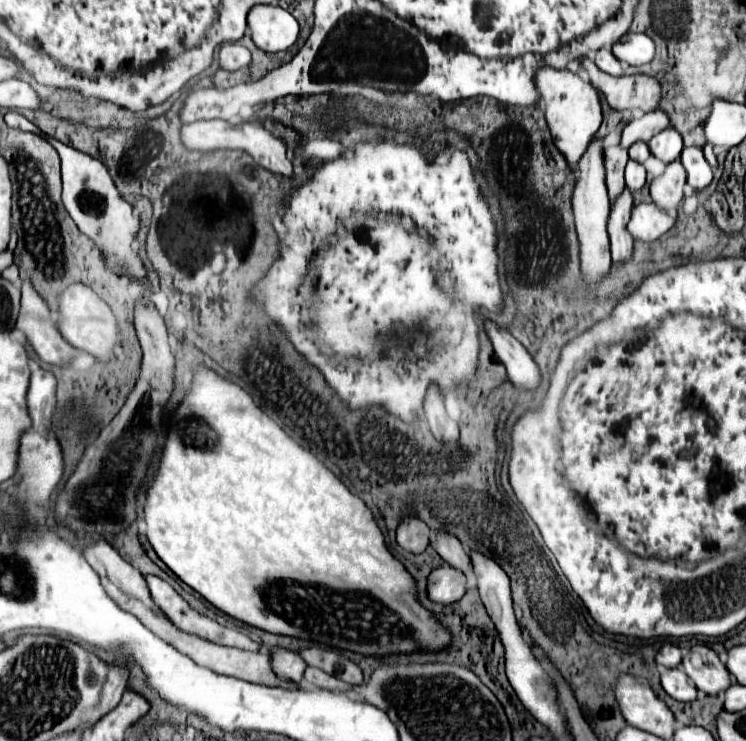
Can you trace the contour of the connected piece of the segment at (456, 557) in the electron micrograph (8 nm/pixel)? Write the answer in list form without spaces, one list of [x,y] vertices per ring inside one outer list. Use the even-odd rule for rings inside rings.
[[[438,532],[436,534],[436,552],[444,558],[446,564],[450,564],[452,568],[458,568],[462,574],[472,572],[470,554],[464,550],[464,546],[460,544],[458,538],[444,534],[444,532]]]

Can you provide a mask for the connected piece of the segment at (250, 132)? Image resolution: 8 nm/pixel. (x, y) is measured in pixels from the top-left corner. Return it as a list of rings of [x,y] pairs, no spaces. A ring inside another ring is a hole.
[[[198,120],[192,124],[182,126],[182,142],[190,150],[218,150],[218,148],[230,148],[230,150],[244,150],[248,152],[262,168],[274,172],[274,174],[284,174],[292,176],[292,162],[288,158],[288,148],[286,142],[272,132],[270,128],[262,126],[260,122],[240,122],[240,124],[230,124],[226,120]]]

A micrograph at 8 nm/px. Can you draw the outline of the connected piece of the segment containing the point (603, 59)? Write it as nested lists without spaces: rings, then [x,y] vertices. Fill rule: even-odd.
[[[600,50],[600,52],[596,54],[596,66],[598,66],[602,72],[610,74],[610,76],[622,76],[622,74],[624,74],[622,64],[618,62],[618,58],[616,58],[610,50]]]

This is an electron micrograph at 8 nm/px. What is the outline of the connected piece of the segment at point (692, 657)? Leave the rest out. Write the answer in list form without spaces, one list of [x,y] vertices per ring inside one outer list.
[[[696,644],[692,646],[680,664],[680,670],[694,682],[694,686],[706,694],[718,694],[724,692],[730,682],[730,672],[726,666],[718,660],[716,652],[708,646]]]

